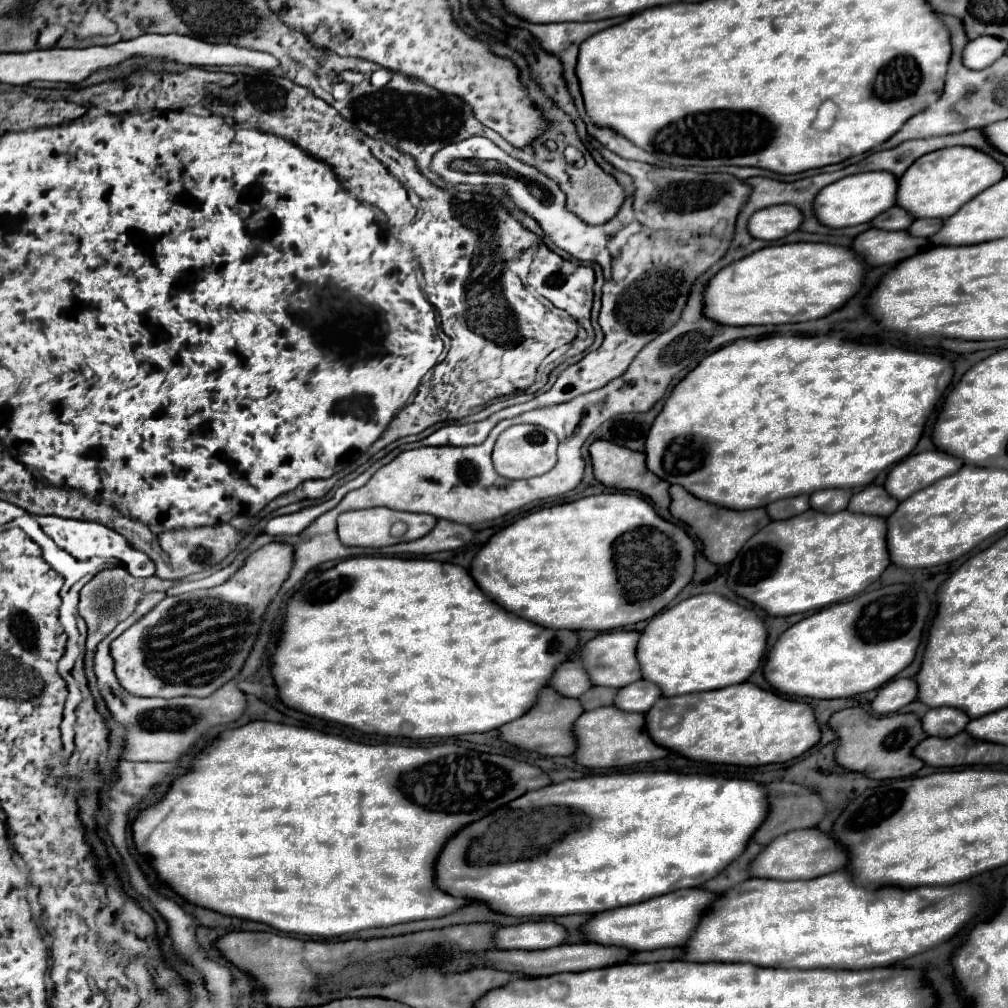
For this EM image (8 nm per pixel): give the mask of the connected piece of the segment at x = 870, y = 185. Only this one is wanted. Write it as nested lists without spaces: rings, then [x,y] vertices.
[[[872,171],[872,173],[858,173],[844,177],[836,183],[826,185],[814,199],[814,213],[816,219],[834,229],[842,227],[854,227],[860,223],[872,221],[876,215],[884,213],[886,209],[894,207],[896,203],[896,177],[886,171]]]

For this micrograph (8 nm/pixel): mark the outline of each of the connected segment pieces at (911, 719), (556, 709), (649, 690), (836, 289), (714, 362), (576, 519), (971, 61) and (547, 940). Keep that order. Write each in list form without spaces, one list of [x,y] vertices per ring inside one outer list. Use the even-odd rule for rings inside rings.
[[[844,709],[828,719],[830,729],[838,735],[836,763],[848,771],[860,771],[870,779],[898,779],[914,775],[924,763],[912,755],[912,749],[926,737],[920,719],[912,713],[870,717],[862,709]],[[848,749],[848,759],[846,759]]]
[[[544,687],[540,693],[538,693],[538,701],[534,703],[534,707],[524,713],[524,717],[508,723],[508,725],[502,725],[498,731],[500,731],[500,739],[510,743],[510,745],[516,745],[520,749],[528,749],[528,751],[536,751],[540,755],[550,755],[550,757],[564,757],[564,755],[570,755],[574,749],[574,737],[572,737],[572,723],[582,715],[582,707],[580,707],[580,701],[576,699],[568,699],[568,697],[560,697],[556,693],[552,693],[548,687]]]
[[[634,681],[632,685],[622,687],[616,693],[614,707],[620,711],[634,711],[634,713],[646,713],[656,701],[660,699],[660,689],[650,681]]]
[[[788,243],[764,247],[740,261],[734,261],[720,269],[704,289],[704,317],[720,321],[720,325],[784,325],[802,323],[830,315],[840,309],[850,297],[854,297],[866,273],[866,265],[860,255],[848,247],[836,247],[826,243]]]
[[[772,335],[764,339],[738,339],[708,357],[704,357],[670,393],[670,397],[664,401],[664,407],[660,415],[654,419],[646,443],[644,443],[644,455],[646,465],[652,473],[662,477],[668,483],[682,485],[688,493],[692,493],[698,499],[706,499],[708,503],[714,503],[718,507],[744,511],[744,507],[766,507],[768,503],[776,499],[796,497],[796,495],[810,495],[818,489],[830,489],[830,487],[842,487],[842,489],[856,489],[870,485],[874,477],[888,469],[892,463],[898,463],[900,459],[908,457],[912,449],[916,447],[926,419],[932,413],[934,405],[942,397],[944,389],[952,381],[952,365],[950,361],[932,355],[932,353],[914,353],[914,351],[902,351],[896,347],[890,347],[887,342],[863,343],[854,339],[834,339],[834,337],[796,337],[796,335]]]
[[[602,493],[530,513],[494,533],[476,553],[470,575],[496,605],[548,629],[610,631],[660,613],[694,577],[698,545],[688,533],[656,515],[650,503],[630,493]]]
[[[978,37],[968,41],[962,53],[962,63],[968,69],[986,69],[1006,51],[1006,41],[996,37]]]
[[[526,921],[512,927],[498,927],[496,949],[548,949],[562,945],[566,929],[552,921]]]

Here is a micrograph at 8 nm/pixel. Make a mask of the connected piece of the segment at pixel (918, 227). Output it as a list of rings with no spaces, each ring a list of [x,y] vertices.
[[[916,219],[916,221],[912,221],[912,225],[908,227],[908,233],[912,233],[912,237],[930,237],[930,235],[934,235],[940,227],[942,227],[942,221]]]

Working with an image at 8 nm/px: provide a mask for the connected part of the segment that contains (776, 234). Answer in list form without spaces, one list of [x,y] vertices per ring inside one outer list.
[[[776,205],[756,211],[748,219],[748,233],[764,241],[776,241],[796,231],[802,223],[802,213],[792,205]]]

